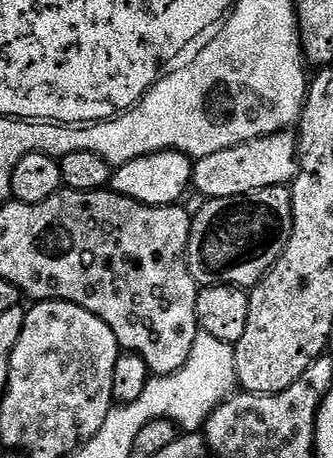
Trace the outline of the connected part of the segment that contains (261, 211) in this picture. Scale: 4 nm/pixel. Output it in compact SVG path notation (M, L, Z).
M286 186L260 188L244 196L211 198L201 203L190 224L188 272L204 286L252 288L276 264L292 236L292 200Z

